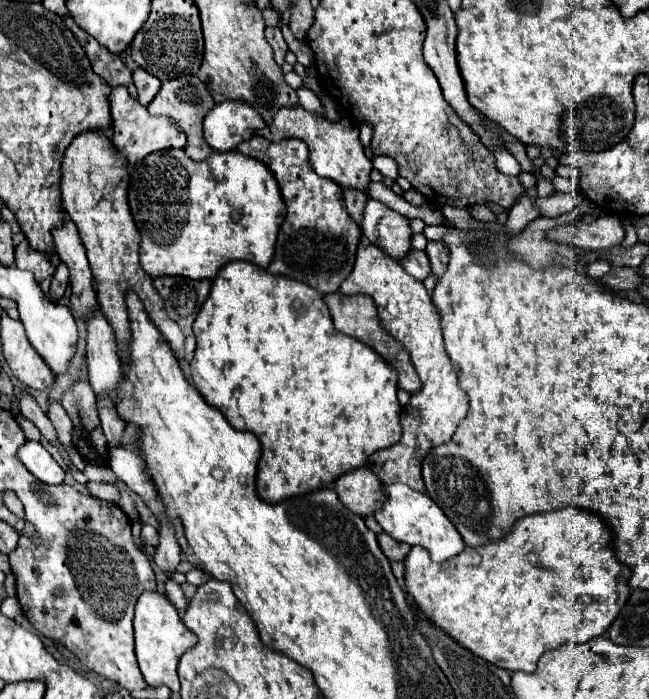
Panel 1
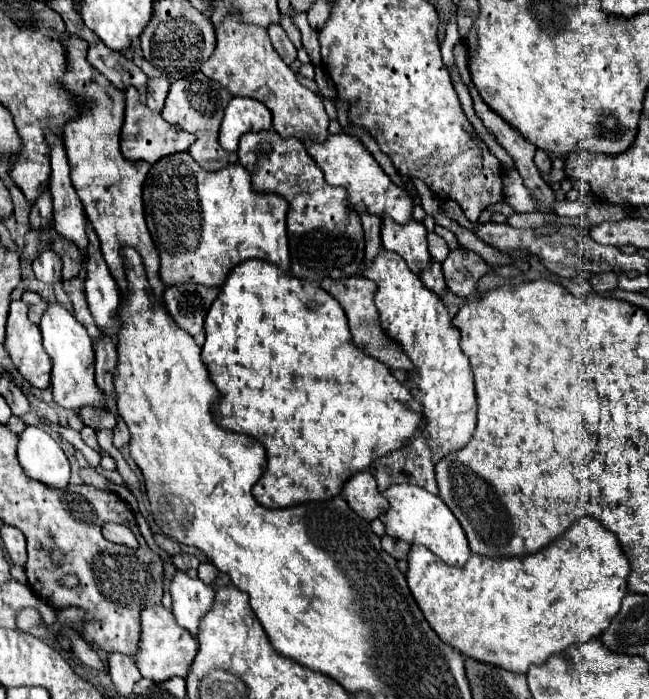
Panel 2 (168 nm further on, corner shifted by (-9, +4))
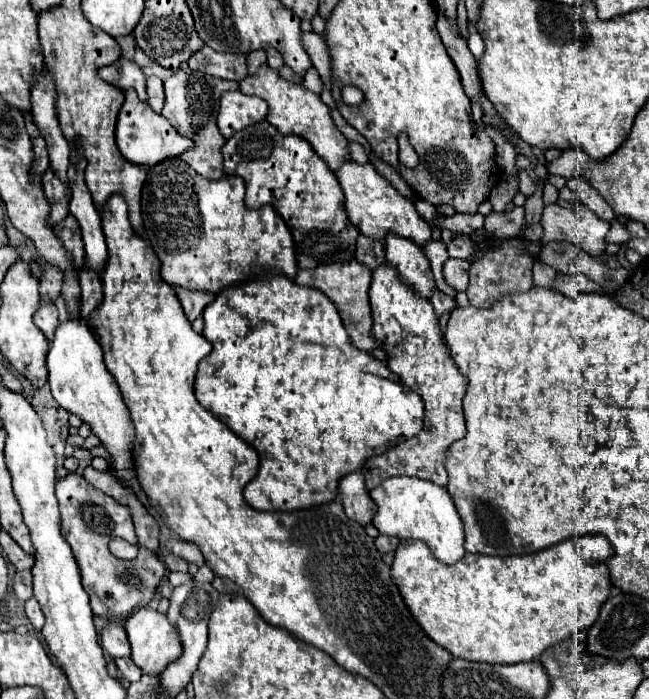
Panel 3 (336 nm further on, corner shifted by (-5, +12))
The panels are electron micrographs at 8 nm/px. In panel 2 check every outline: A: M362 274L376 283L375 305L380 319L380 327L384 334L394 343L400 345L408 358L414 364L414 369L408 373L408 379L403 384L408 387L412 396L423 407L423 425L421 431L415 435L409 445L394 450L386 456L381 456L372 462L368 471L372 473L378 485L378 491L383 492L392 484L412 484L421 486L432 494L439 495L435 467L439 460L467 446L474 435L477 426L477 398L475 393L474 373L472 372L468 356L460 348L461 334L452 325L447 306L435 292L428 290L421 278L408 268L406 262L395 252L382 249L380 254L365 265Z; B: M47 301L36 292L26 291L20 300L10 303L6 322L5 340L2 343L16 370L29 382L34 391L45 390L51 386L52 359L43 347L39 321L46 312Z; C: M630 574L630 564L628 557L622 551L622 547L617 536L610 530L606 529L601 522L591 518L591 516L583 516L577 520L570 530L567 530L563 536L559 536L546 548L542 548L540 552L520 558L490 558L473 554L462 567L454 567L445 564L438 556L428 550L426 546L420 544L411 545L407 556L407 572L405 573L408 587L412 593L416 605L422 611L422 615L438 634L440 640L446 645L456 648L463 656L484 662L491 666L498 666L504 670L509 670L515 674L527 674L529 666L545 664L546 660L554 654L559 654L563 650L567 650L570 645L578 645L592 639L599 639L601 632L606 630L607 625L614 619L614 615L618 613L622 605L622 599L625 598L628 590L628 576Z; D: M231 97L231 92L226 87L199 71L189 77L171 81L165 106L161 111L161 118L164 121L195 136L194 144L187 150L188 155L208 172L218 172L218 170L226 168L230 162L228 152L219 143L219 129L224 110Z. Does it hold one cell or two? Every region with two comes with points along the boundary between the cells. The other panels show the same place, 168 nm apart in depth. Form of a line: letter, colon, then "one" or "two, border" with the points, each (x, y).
A: one
B: two, border (21, 298), (28, 307), (27, 317), (38, 325)
C: one
D: one

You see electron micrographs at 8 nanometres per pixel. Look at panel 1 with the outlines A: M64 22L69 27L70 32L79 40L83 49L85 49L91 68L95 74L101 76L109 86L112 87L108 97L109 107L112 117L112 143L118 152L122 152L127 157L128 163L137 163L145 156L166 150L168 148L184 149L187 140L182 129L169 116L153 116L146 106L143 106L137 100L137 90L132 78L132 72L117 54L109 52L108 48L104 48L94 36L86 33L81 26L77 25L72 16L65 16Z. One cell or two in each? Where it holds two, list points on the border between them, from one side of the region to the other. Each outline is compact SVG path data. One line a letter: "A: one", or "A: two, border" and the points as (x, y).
A: two, border (112, 87), (119, 84), (124, 85), (128, 93), (135, 99)

